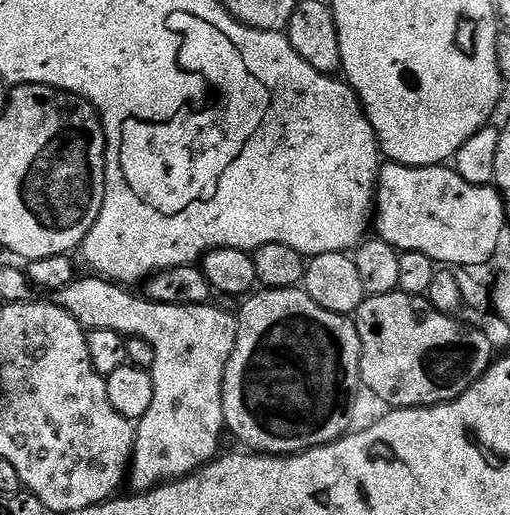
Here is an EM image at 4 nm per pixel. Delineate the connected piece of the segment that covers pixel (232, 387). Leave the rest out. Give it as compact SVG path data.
M268 288L258 289L256 292L250 293L248 297L241 303L241 311L236 311L235 317L237 319L237 339L235 340L235 348L231 352L231 360L225 369L223 376L223 416L225 417L225 430L228 433L233 433L239 441L242 442L242 447L248 448L250 451L259 454L268 454L270 456L288 456L290 454L302 454L304 450L310 450L316 446L326 446L329 442L335 442L339 438L344 438L346 434L350 433L351 425L349 426L349 409L353 406L353 397L357 394L357 389L362 389L363 383L361 381L361 341L359 340L359 332L357 331L357 323L352 317L336 314L335 312L327 312L327 308L319 308L319 304L315 304L315 300L311 300L311 296L305 294L304 289L294 288L291 290L270 290Z

